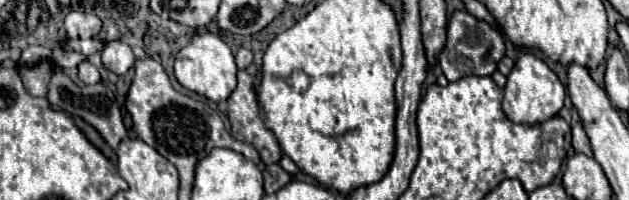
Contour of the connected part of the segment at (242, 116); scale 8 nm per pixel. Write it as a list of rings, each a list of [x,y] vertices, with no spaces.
[[[245,70],[237,74],[237,88],[227,100],[227,118],[231,122],[231,134],[239,142],[247,142],[257,148],[265,164],[275,164],[281,158],[281,148],[277,138],[269,128],[265,128],[257,98],[253,92],[253,76]]]

